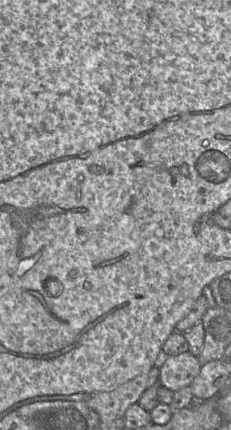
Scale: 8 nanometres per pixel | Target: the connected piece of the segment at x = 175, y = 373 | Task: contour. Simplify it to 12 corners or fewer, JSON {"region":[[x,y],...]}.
{"region":[[189,350],[163,356],[159,382],[173,392],[191,386],[201,362]]}

